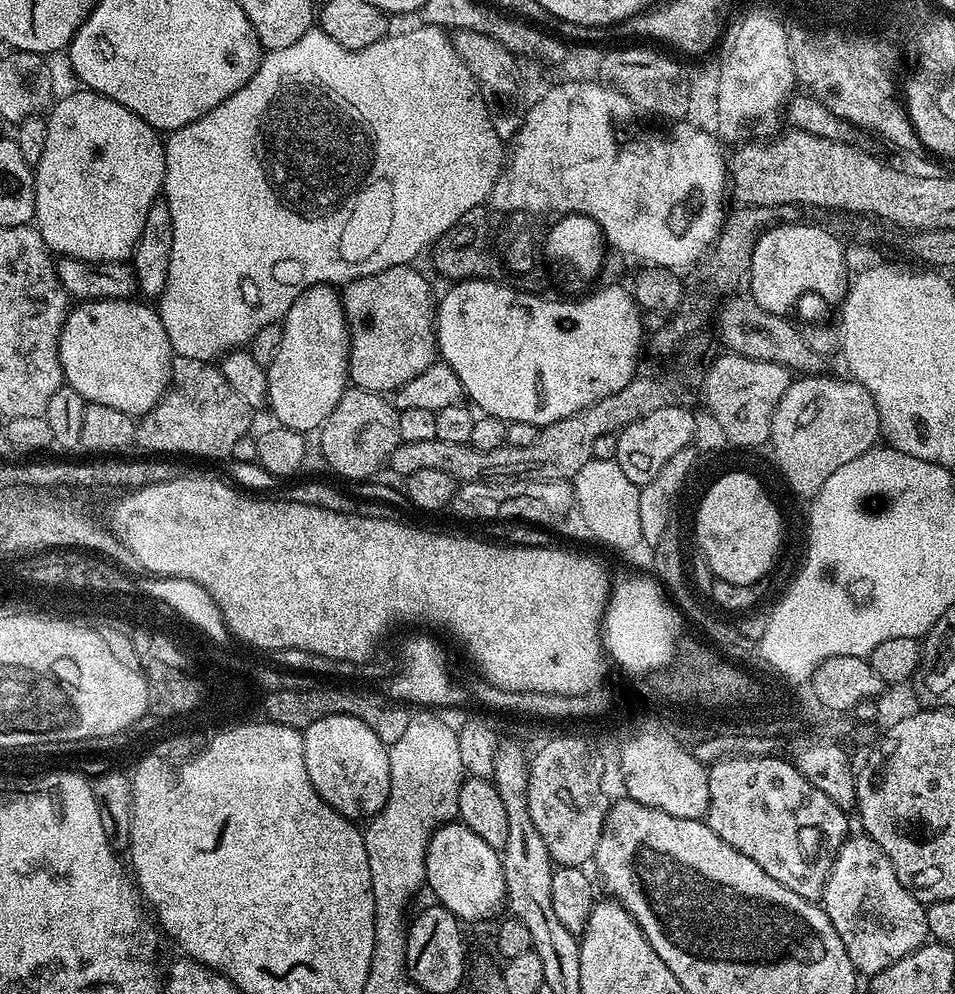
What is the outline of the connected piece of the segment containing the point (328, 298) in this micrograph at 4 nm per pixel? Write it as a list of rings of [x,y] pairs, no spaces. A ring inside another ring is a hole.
[[[315,284],[307,288],[298,298],[294,298],[294,306],[285,314],[282,321],[282,346],[278,346],[278,354],[274,362],[266,370],[268,373],[268,403],[276,415],[275,423],[282,428],[292,428],[305,434],[315,433],[323,425],[324,419],[338,406],[338,398],[342,398],[344,389],[349,387],[348,378],[348,324],[344,320],[342,296],[331,284]]]

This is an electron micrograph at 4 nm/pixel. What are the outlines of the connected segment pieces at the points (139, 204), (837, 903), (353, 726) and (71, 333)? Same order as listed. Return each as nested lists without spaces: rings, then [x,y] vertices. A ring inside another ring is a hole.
[[[79,90],[64,96],[53,103],[47,113],[48,129],[46,130],[46,150],[42,150],[42,158],[36,165],[36,214],[34,226],[42,234],[45,246],[60,256],[73,256],[79,260],[119,260],[127,261],[136,250],[136,243],[142,234],[142,226],[146,226],[146,214],[150,214],[150,206],[161,195],[166,174],[166,158],[164,157],[165,141],[157,129],[152,128],[138,114],[126,110],[118,102],[106,98],[97,92]]]
[[[859,835],[845,839],[836,852],[836,858],[832,861],[832,869],[828,872],[828,881],[824,887],[822,907],[830,918],[834,930],[838,930],[838,938],[842,938],[846,946],[846,954],[850,954],[850,962],[857,973],[864,975],[865,972],[865,977],[871,978],[886,970],[894,962],[898,962],[903,956],[915,952],[930,935],[925,905],[908,892],[906,886],[902,886],[902,882],[898,882],[898,874],[888,855],[868,835]]]
[[[323,716],[303,729],[302,735],[306,774],[310,774],[310,782],[322,800],[326,801],[335,812],[341,812],[343,816],[349,818],[364,815],[367,817],[383,810],[391,788],[389,745],[383,744],[378,734],[374,734],[374,730],[366,726],[366,722],[353,716]]]
[[[135,299],[127,300],[86,300],[77,303],[68,313],[64,321],[64,329],[60,332],[60,365],[64,371],[66,384],[84,397],[85,401],[102,406],[114,406],[114,410],[122,410],[126,415],[139,418],[149,412],[159,402],[160,397],[168,391],[172,374],[172,357],[174,355],[170,346],[170,338],[166,338],[166,330],[160,321],[160,313],[155,307],[147,308],[144,304],[135,304]]]

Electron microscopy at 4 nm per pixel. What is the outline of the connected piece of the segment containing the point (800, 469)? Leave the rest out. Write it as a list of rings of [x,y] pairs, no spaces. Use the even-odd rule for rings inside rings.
[[[824,375],[793,379],[772,415],[770,448],[776,451],[776,464],[785,482],[807,498],[818,495],[834,470],[877,447],[882,436],[878,406],[870,390],[851,378],[835,380]]]

